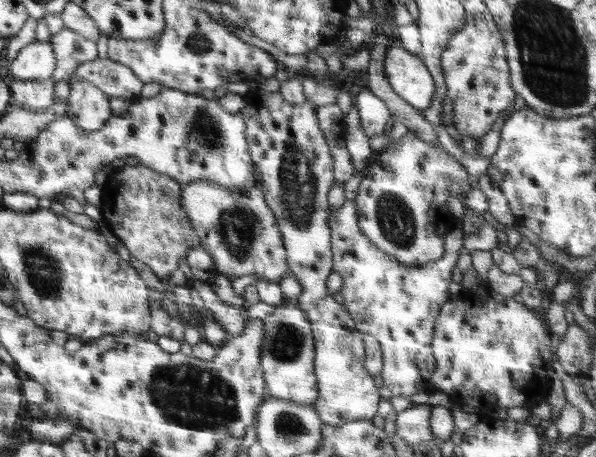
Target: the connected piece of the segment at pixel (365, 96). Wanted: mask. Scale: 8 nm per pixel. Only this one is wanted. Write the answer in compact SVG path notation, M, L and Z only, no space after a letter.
M363 90L356 94L356 100L357 115L368 139L383 134L390 117L386 103L371 90Z

